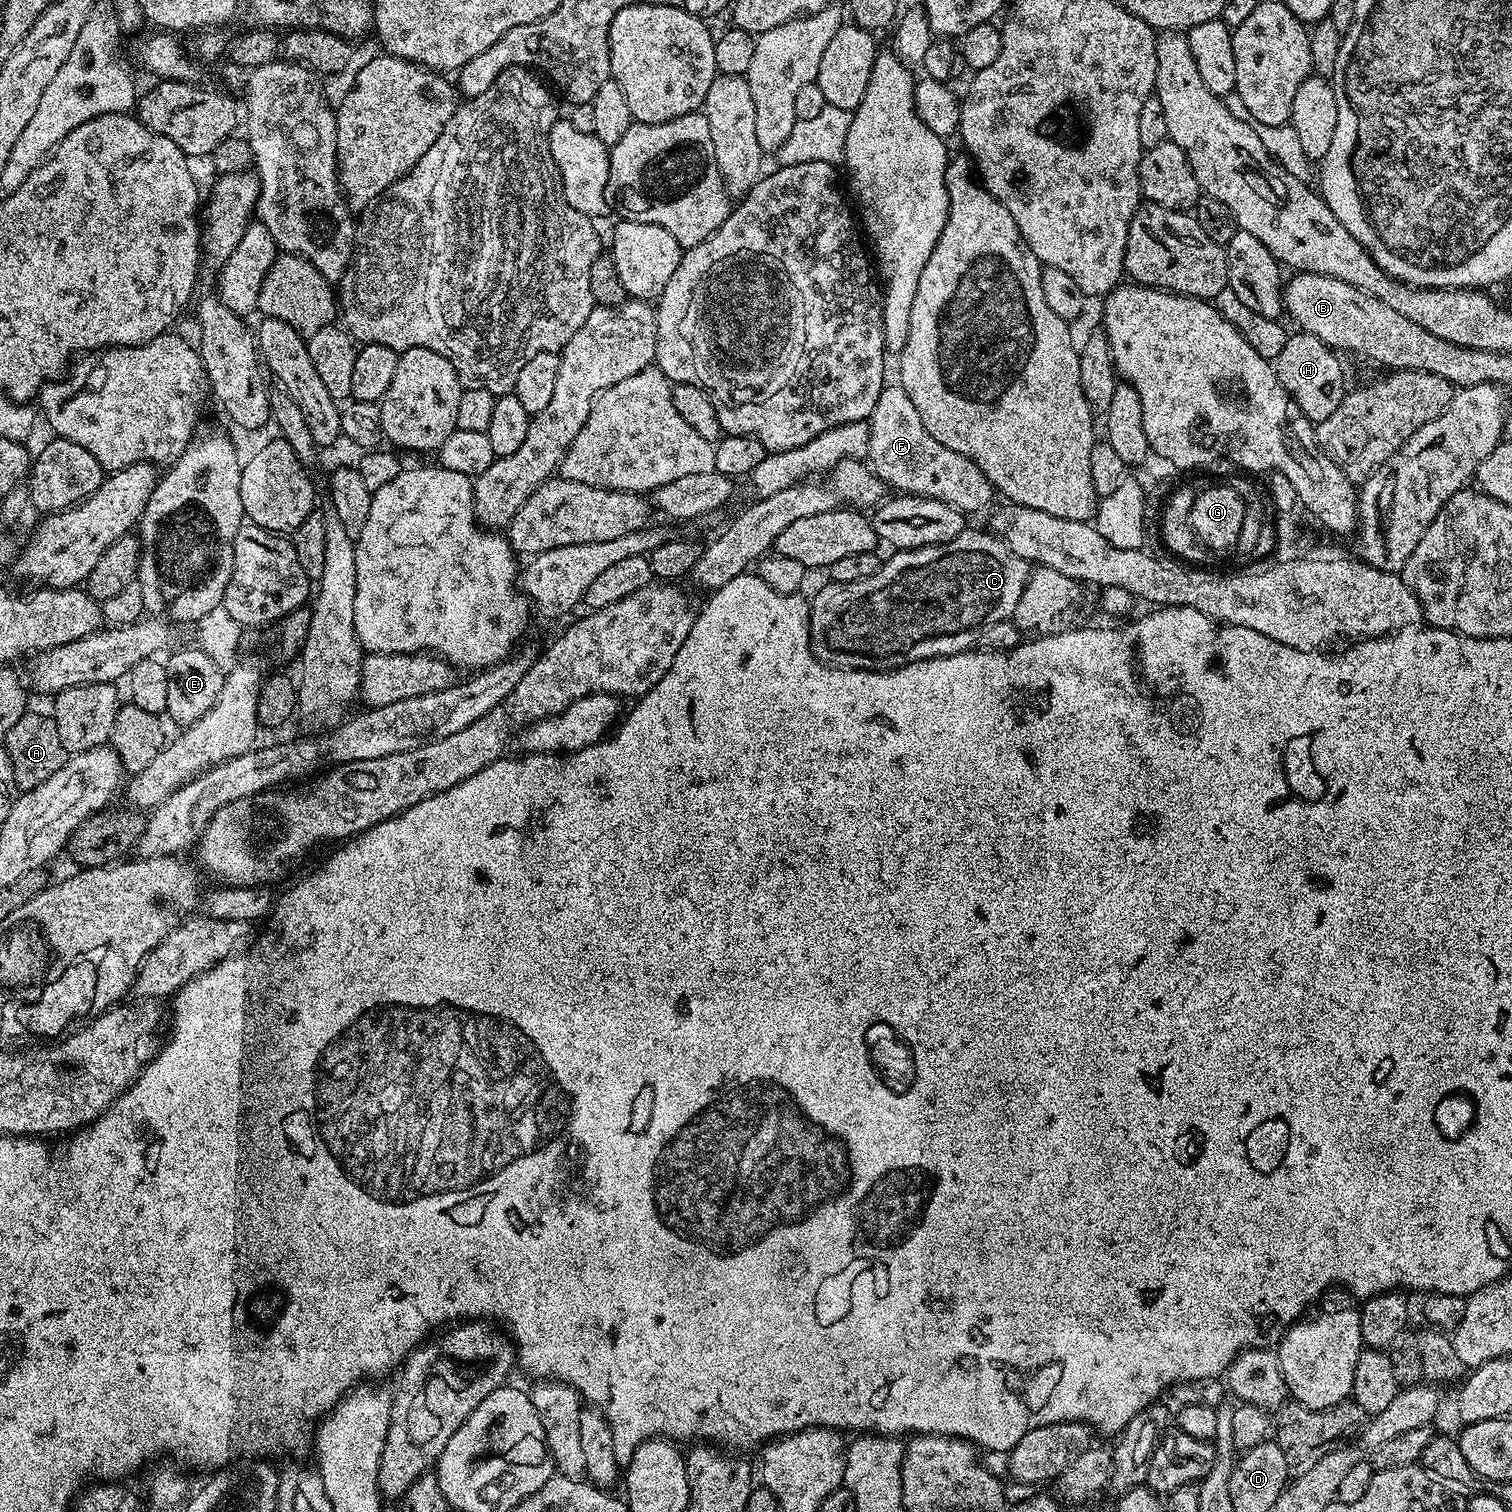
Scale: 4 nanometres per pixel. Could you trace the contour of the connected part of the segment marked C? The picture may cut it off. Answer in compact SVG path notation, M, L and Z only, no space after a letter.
M966 530L945 544L896 550L869 577L849 584L826 583L825 588L818 589L816 597L810 600L814 650L826 646L832 653L842 652L844 644L846 652L866 654L866 650L872 650L875 656L904 648L924 648L924 654L933 652L935 656L949 656L958 647L971 649L976 644L976 633L992 622L1009 619L1015 613L1030 573L1029 561L1014 554L1014 550L1006 547L1003 540L993 536L991 531L983 531Z

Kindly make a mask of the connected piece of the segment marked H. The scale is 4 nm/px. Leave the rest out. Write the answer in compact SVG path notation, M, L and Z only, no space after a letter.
M1301 330L1294 332L1287 337L1282 352L1274 361L1276 377L1301 414L1317 426L1330 417L1338 406L1342 406L1346 395L1344 368L1340 365L1341 357L1326 342L1312 333Z

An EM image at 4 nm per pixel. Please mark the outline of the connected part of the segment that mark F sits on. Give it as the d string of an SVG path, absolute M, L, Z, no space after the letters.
M898 382L885 383L867 422L870 426L867 459L885 485L896 488L900 494L929 496L953 504L965 514L993 507L994 489L982 470L970 458L950 450L930 435L930 430L922 426L922 418L918 418L918 410L914 410L914 402L910 402L910 394Z

